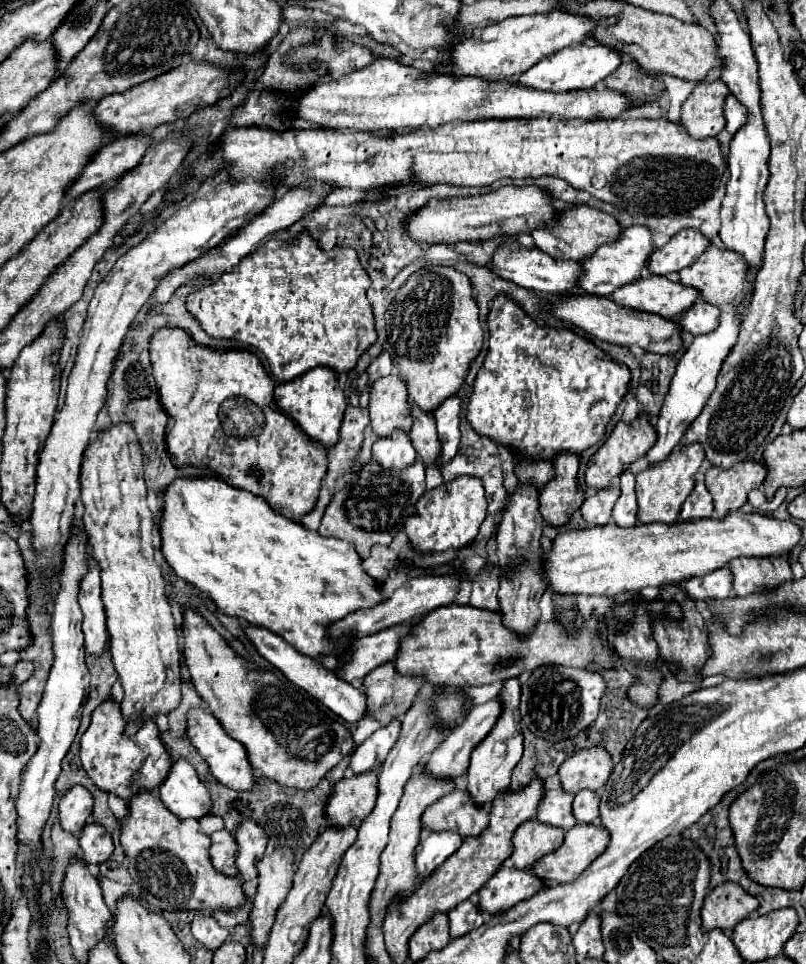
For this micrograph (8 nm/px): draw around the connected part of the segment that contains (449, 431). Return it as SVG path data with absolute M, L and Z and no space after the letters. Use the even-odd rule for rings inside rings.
M450 396L434 412L434 420L436 420L436 426L438 426L438 436L440 436L440 442L442 442L442 454L438 458L438 466L450 462L458 452L460 410L462 410L462 400L458 396Z

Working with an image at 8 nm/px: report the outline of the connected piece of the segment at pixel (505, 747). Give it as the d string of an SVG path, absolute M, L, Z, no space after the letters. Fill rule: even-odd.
M510 678L510 680L502 682L500 698L502 698L502 706L504 706L502 716L494 724L492 732L474 748L472 758L470 758L468 792L472 796L472 802L476 802L476 806L492 804L498 794L508 792L512 770L520 762L522 752L524 752L524 748L522 748L520 712L518 712L518 704L520 704L520 684L518 684L518 678Z

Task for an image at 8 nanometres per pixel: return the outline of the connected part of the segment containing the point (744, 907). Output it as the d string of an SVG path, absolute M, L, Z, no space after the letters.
M724 882L710 890L702 908L702 926L704 930L714 928L734 928L740 920L748 918L758 908L758 898L742 890L734 882Z

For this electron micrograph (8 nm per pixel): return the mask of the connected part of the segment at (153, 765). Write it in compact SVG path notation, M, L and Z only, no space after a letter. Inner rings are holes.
M112 698L94 710L92 722L80 740L80 760L86 774L102 792L116 794L126 802L130 802L132 796L142 790L158 788L166 780L172 766L170 754L160 740L156 724L148 720L136 732L136 736L126 736L120 706Z

